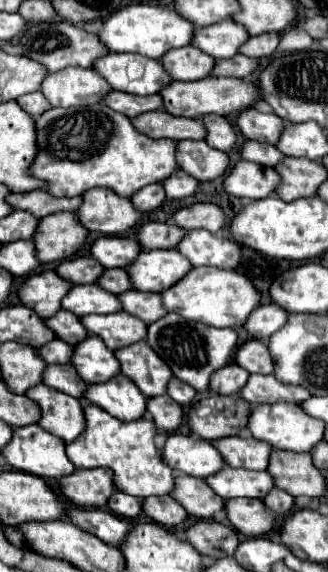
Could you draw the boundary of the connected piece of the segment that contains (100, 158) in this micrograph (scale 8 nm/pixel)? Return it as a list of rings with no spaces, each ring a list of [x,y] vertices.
[[[103,101],[89,107],[57,107],[35,117],[37,127],[37,155],[29,167],[29,175],[45,183],[45,191],[53,197],[75,197],[93,187],[107,187],[119,197],[131,197],[145,185],[161,183],[173,171],[177,171],[175,161],[175,141],[173,139],[149,139],[135,131],[129,117],[109,109]]]

